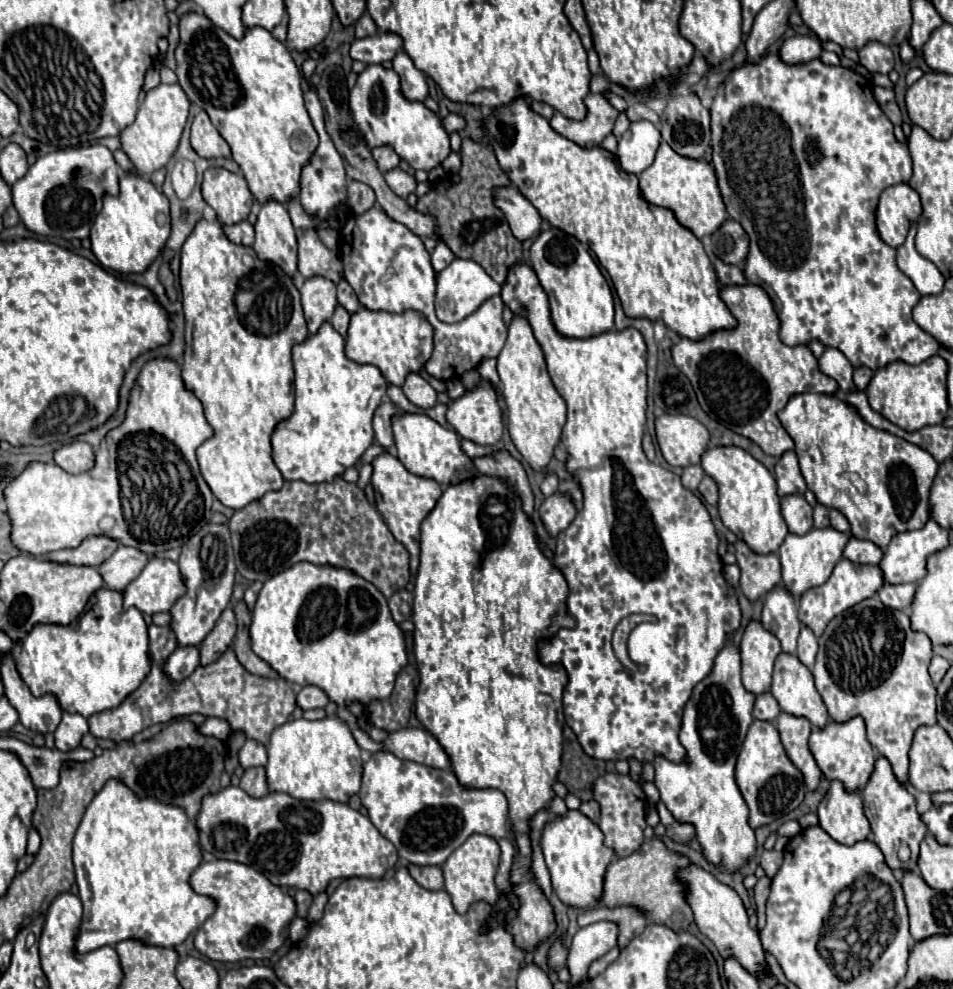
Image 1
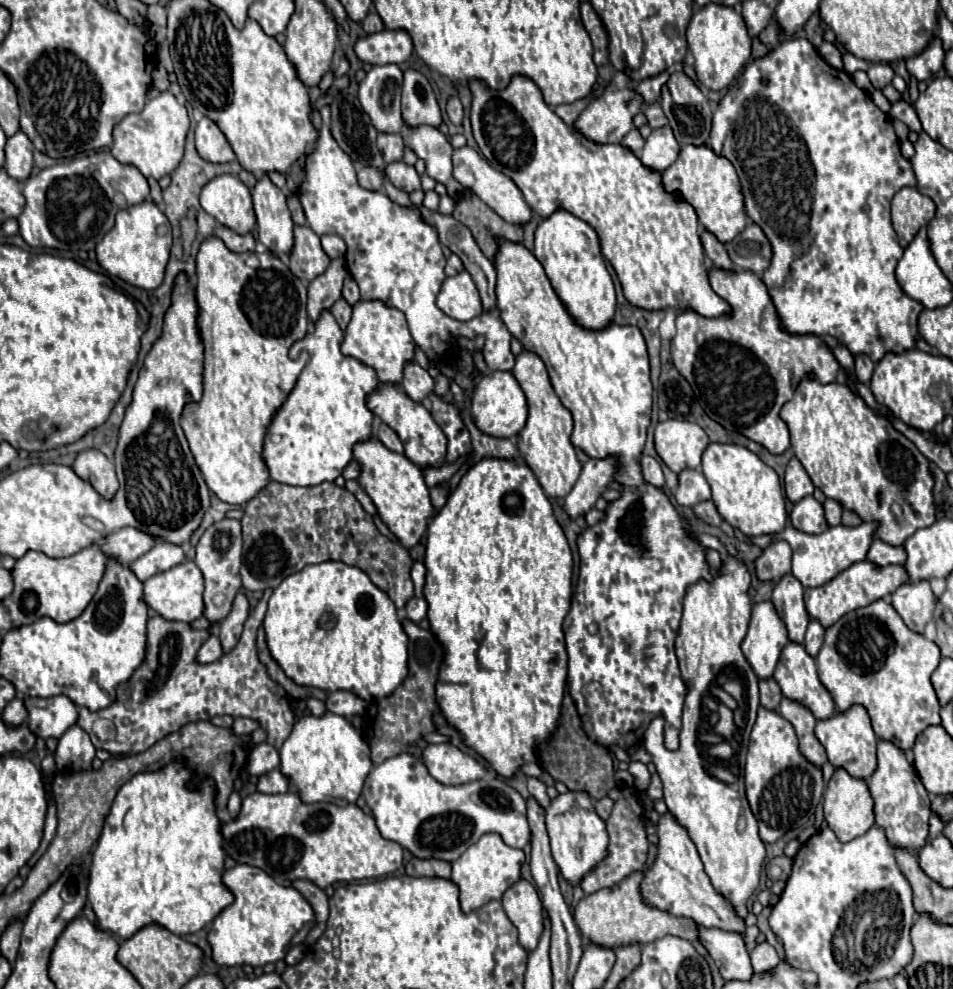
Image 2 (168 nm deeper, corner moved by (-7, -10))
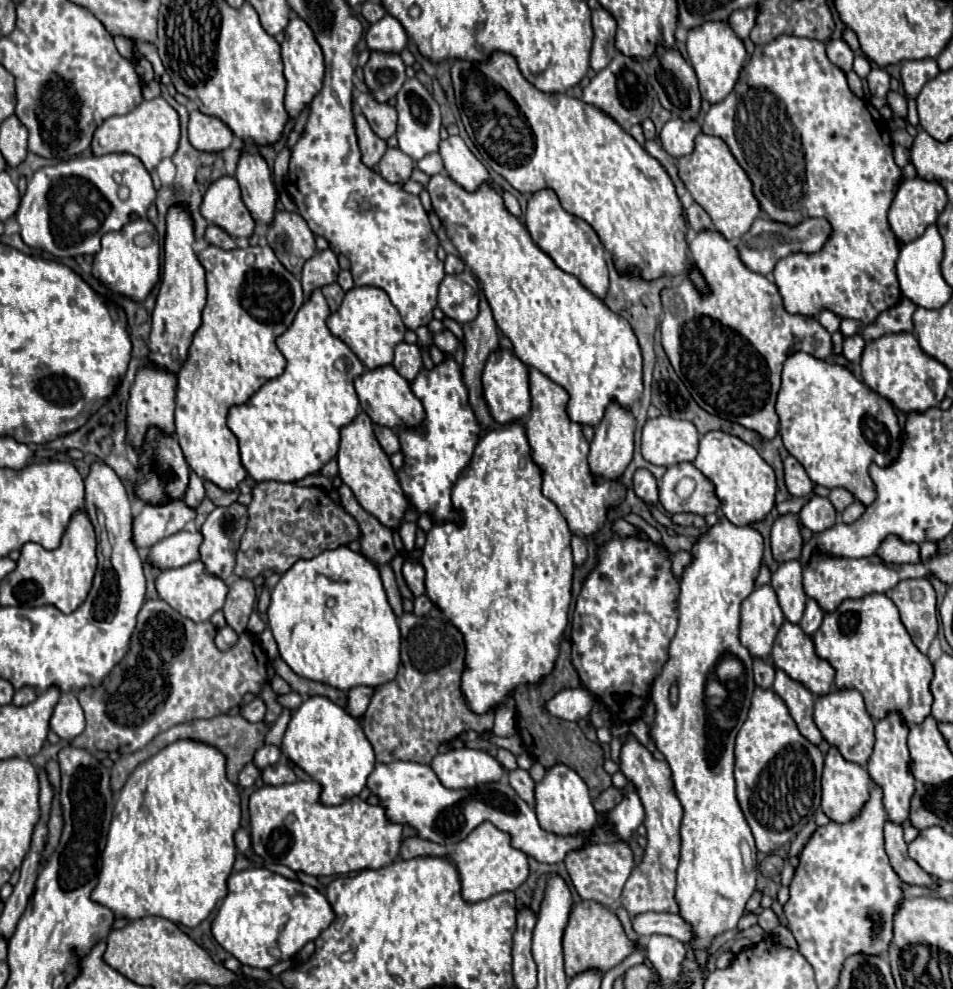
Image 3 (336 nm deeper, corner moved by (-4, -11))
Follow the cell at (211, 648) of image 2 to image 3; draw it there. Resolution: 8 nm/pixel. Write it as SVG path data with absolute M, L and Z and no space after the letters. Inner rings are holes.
M223 627L223 629L217 631L215 643L217 643L217 647L219 647L221 651L225 651L225 649L231 649L231 647L237 643L237 639L239 639L239 635L237 635L231 627Z

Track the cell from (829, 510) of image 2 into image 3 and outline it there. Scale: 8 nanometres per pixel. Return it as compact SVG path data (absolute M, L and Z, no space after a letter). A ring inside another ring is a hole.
M835 487L835 489L831 489L829 499L831 499L831 503L835 505L837 513L843 513L843 509L849 507L849 505L855 501L855 497L853 497L847 489L843 489L843 487Z

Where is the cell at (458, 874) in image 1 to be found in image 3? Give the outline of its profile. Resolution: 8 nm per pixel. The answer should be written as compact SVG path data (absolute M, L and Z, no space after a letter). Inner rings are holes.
M483 821L461 843L457 843L451 859L457 865L457 871L461 877L463 899L469 903L489 899L501 891L515 891L529 875L527 855L511 847L509 833L497 829L489 821Z

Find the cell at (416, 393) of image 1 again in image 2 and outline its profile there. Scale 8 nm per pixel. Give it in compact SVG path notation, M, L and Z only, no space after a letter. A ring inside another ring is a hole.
M408 362L404 370L404 380L402 380L404 392L414 400L414 402L424 402L428 394L434 392L434 380L430 374L420 368L416 362Z

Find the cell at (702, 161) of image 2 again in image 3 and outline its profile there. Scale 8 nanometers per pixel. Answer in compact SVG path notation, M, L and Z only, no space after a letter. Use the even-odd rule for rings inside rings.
M699 133L693 153L679 159L679 175L687 191L693 195L693 201L697 201L709 213L715 229L729 241L743 237L751 229L751 223L763 215L761 205L753 195L749 175L745 175L743 167L737 163L737 159L733 159L733 153L723 139Z

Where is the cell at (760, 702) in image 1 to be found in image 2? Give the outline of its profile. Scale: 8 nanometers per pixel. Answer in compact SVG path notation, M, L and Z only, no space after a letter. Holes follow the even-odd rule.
M764 680L760 682L760 704L766 710L778 710L782 700L782 692L780 686L776 684L776 680Z

